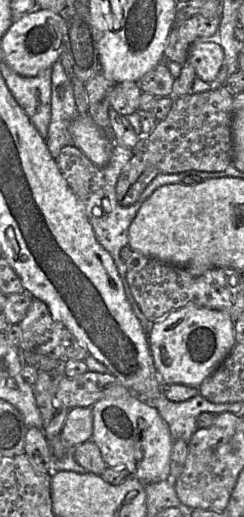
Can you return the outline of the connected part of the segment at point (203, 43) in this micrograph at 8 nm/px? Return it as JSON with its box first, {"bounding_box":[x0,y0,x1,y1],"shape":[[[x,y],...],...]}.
{"bounding_box":[188,37,224,83],"shape":[[[216,37],[199,39],[189,50],[188,61],[194,67],[196,76],[206,83],[212,83],[224,62],[224,51],[216,43]]]}

